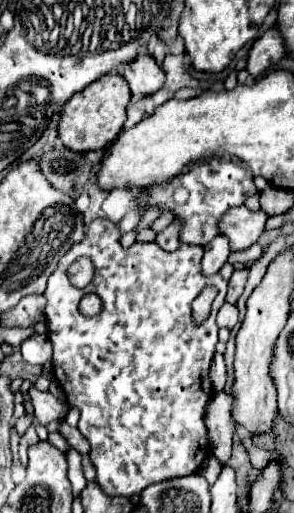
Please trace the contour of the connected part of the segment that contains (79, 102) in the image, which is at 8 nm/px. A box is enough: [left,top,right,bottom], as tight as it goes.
[58,75,130,153]

